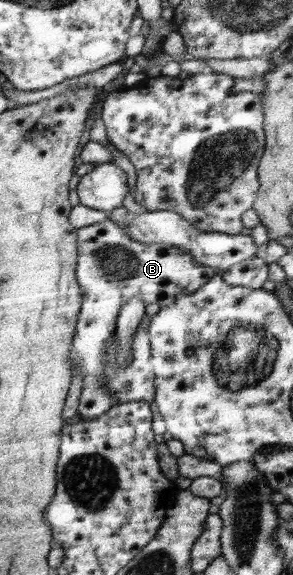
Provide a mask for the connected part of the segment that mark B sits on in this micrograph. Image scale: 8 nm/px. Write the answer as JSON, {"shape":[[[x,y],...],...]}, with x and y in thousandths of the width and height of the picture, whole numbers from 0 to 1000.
{"shape":[[[372,379],[259,398],[259,405],[259,487],[283,504],[283,534],[270,543],[256,591],[246,593],[239,628],[242,633],[266,633],[283,652],[283,677],[263,717],[297,729],[355,722],[406,703],[399,683],[386,683],[355,668],[355,647],[372,633],[369,593],[396,577],[396,557],[413,536],[440,522],[481,522],[495,532],[539,529],[563,534],[597,527],[618,513],[683,504],[741,478],[758,478],[758,487],[785,497],[829,497],[863,504],[898,504],[915,485],[911,459],[877,445],[795,461],[765,475],[741,475],[734,468],[672,459],[625,431],[556,423],[488,424],[454,417]]]}

